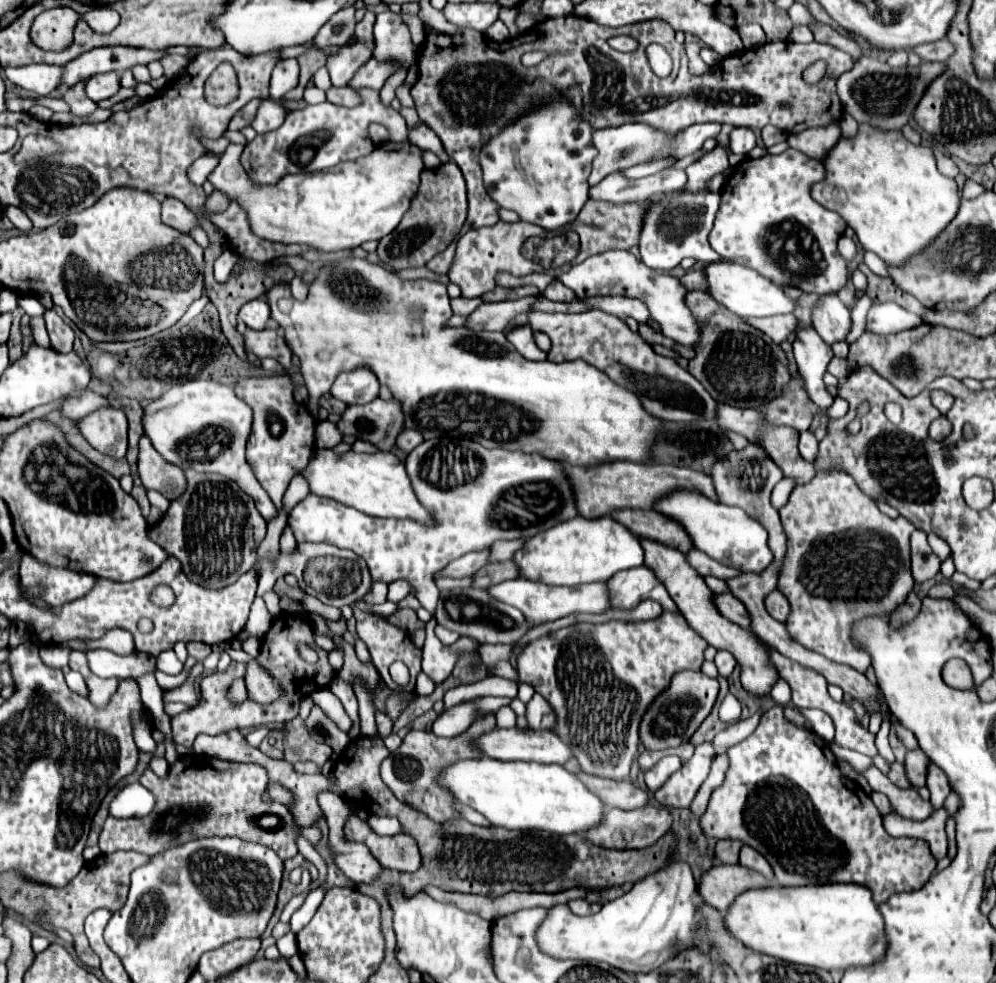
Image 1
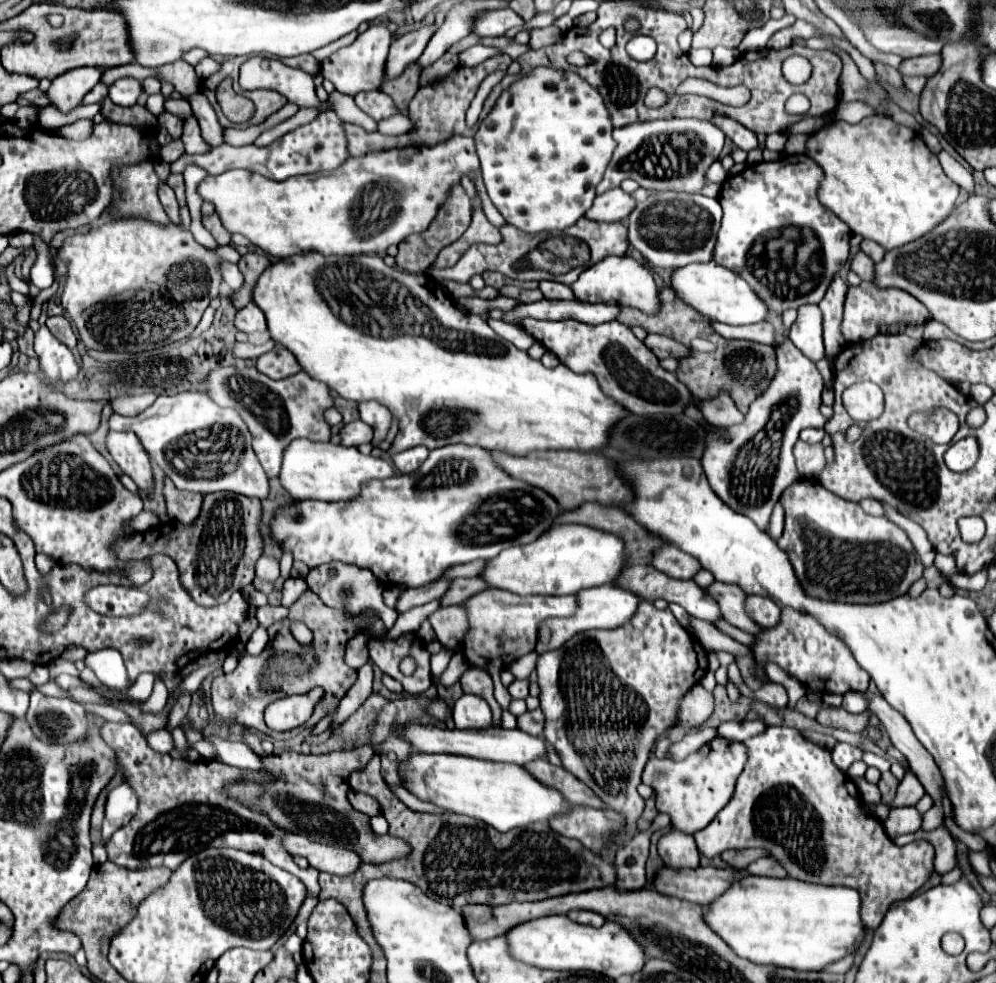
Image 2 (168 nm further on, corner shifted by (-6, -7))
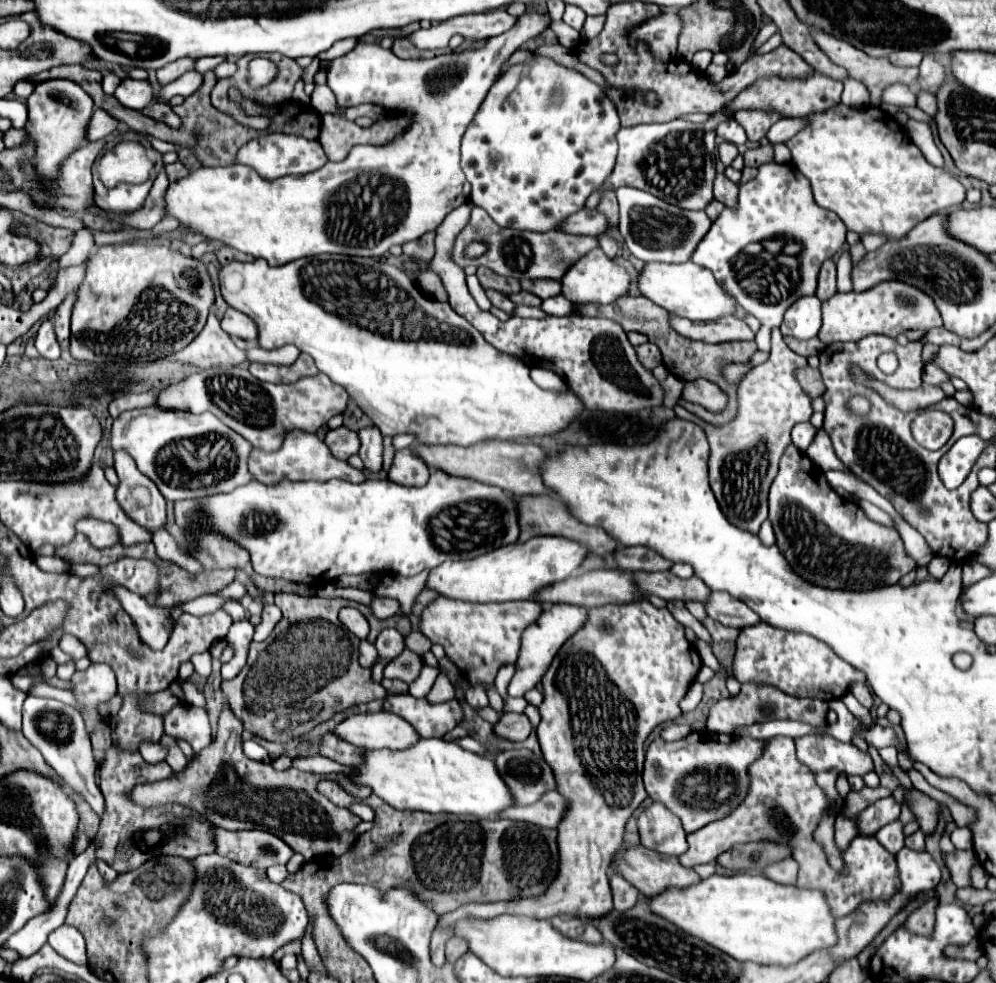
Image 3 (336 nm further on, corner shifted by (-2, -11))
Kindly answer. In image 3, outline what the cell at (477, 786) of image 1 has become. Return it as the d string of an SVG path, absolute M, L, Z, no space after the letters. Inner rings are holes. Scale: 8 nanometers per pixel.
M420 739L408 751L366 751L364 765L356 769L360 775L352 779L372 787L376 795L396 809L496 819L502 811L516 805L510 787L492 759L460 749L456 743L444 739Z

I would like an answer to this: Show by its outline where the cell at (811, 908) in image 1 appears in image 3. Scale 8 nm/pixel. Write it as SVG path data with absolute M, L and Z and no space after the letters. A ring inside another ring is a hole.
M712 875L700 881L696 887L688 887L686 891L664 891L656 899L650 899L656 915L664 915L664 919L672 919L678 927L684 927L686 933L704 939L708 945L728 953L736 961L752 961L758 965L794 965L808 957L814 951L834 947L838 941L836 933L836 917L828 905L828 899L822 891L816 889L800 889L796 885L780 885L770 881L764 875L732 875L720 877Z

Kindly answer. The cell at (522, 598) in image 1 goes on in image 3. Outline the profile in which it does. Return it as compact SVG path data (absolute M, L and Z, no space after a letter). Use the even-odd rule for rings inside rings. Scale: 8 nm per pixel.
M438 597L422 613L422 633L440 643L446 655L458 665L460 673L472 685L494 685L496 671L502 665L516 663L520 653L520 637L524 629L542 615L538 601L506 601L506 603L470 603L450 597Z

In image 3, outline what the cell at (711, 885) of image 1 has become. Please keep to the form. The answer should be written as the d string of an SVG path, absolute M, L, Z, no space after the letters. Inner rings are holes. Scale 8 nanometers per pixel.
M632 847L632 849L622 849L614 855L612 859L614 871L620 873L626 881L630 881L642 895L646 897L656 897L664 893L670 887L676 889L686 889L690 885L700 883L700 875L694 869L686 869L680 865L678 859L672 859L668 855L660 855L656 851L648 851L646 847Z

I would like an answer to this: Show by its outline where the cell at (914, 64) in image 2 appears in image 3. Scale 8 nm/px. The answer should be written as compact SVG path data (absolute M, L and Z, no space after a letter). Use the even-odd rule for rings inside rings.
M808 27L808 29L810 29L810 33L812 33L816 45L830 57L830 61L834 61L836 65L842 65L854 79L862 81L862 83L868 87L868 91L870 91L870 103L872 103L872 105L880 105L880 95L882 95L882 89L884 89L884 87L888 87L888 85L892 85L892 83L912 85L912 83L916 83L916 79L918 79L918 67L898 67L898 65L892 65L892 63L888 61L888 57L880 57L880 59L870 57L870 55L866 55L864 51L852 47L848 41L838 39L838 37L834 37L834 35L818 29L818 27Z

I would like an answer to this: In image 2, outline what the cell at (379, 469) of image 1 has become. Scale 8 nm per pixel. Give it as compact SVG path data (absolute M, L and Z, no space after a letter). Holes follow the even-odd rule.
M294 439L282 457L280 485L294 499L322 499L322 501L346 501L360 493L360 485L370 479L386 479L394 475L390 461L362 455L356 447L342 447L328 443L310 443L310 439Z

